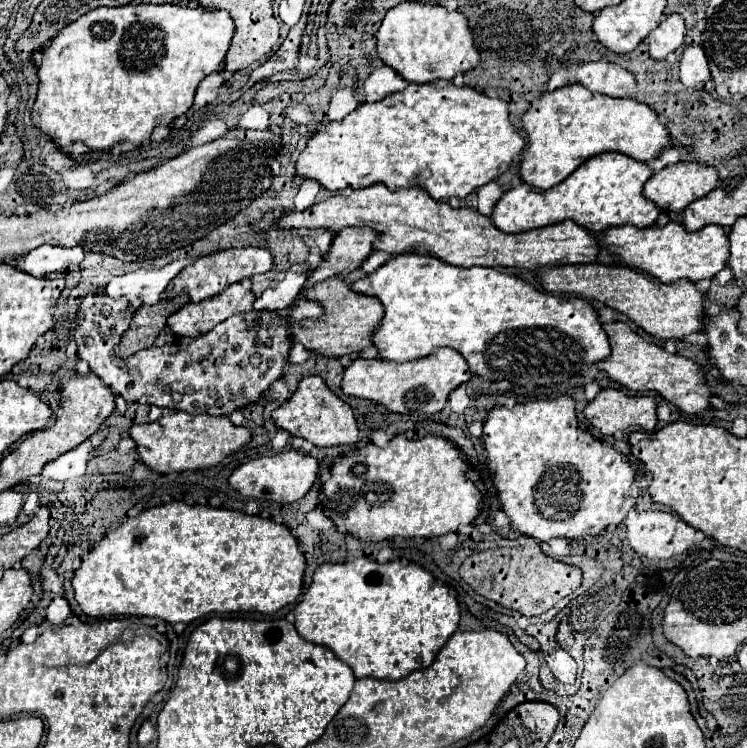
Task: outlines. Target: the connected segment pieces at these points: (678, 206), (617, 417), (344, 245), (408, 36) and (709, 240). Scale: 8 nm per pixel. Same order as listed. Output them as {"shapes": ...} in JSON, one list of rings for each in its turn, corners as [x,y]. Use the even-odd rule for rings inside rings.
{"shapes":[[[[677,162],[661,172],[653,174],[651,180],[645,184],[643,194],[653,200],[661,210],[669,212],[681,212],[685,206],[689,206],[693,200],[707,196],[711,190],[717,188],[719,182],[719,172],[715,166],[701,166],[699,162]]],[[[605,388],[595,396],[595,400],[591,400],[585,406],[583,414],[591,422],[591,426],[597,428],[601,434],[613,436],[617,430],[627,430],[627,428],[641,428],[645,432],[653,432],[657,426],[655,408],[657,404],[653,396],[627,396],[623,390]]],[[[359,226],[343,228],[335,236],[335,242],[327,252],[323,264],[309,274],[305,286],[311,286],[319,280],[325,280],[337,274],[345,274],[347,268],[359,268],[363,260],[373,252],[373,242],[377,238],[379,238],[379,232],[371,228],[359,228]]],[[[401,2],[385,14],[377,32],[377,52],[387,66],[415,84],[427,84],[439,78],[453,80],[455,74],[477,68],[481,60],[473,44],[469,22],[461,12],[447,12],[443,6],[419,2]]],[[[669,222],[667,226],[651,226],[651,228],[637,228],[637,226],[615,226],[599,236],[599,244],[615,252],[621,262],[627,266],[635,266],[661,282],[673,282],[679,278],[687,278],[691,282],[699,282],[701,278],[713,278],[721,272],[729,260],[729,240],[727,232],[721,226],[705,226],[697,232],[687,232],[683,224]]]]}

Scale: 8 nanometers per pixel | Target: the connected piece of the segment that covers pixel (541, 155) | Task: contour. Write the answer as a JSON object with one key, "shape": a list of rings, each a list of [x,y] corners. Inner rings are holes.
{"shape":[[[569,84],[541,94],[521,118],[527,144],[519,162],[519,176],[537,190],[549,190],[563,182],[585,160],[601,152],[621,152],[647,162],[669,142],[669,132],[659,124],[657,114],[639,100],[621,100],[587,90],[583,84]]]}

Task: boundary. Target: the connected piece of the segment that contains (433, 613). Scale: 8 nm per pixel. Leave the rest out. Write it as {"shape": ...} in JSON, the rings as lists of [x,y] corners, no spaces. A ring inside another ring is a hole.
{"shape":[[[355,558],[343,564],[321,564],[313,574],[313,584],[293,612],[295,628],[305,640],[333,650],[345,664],[349,664],[355,678],[373,676],[381,680],[399,680],[413,670],[431,666],[437,652],[459,624],[457,600],[449,594],[447,586],[437,584],[431,572],[415,563],[377,564],[367,558]]]}

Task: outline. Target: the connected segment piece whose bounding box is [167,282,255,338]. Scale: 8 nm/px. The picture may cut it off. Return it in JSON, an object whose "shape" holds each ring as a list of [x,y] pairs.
{"shape":[[[241,282],[231,284],[221,296],[207,298],[205,302],[189,302],[167,318],[167,326],[177,336],[197,338],[207,334],[215,324],[223,322],[233,314],[247,314],[253,310],[255,294]]]}

